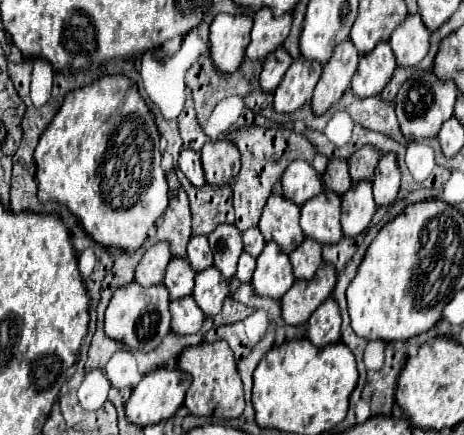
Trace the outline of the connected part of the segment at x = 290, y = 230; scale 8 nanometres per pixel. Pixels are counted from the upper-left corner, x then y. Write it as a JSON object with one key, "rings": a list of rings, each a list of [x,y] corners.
{"rings":[[[277,192],[265,202],[259,230],[267,242],[277,242],[285,254],[293,252],[305,240],[305,234],[299,228],[299,206]]]}

